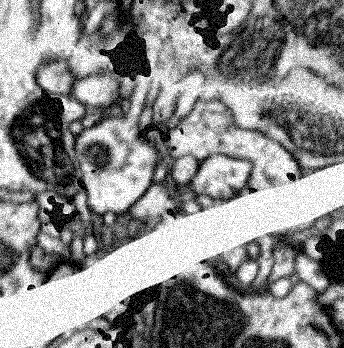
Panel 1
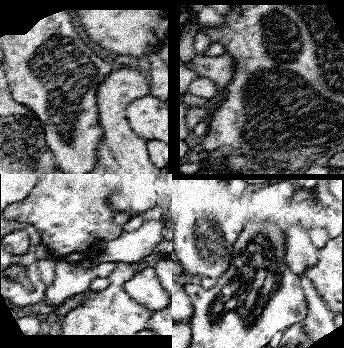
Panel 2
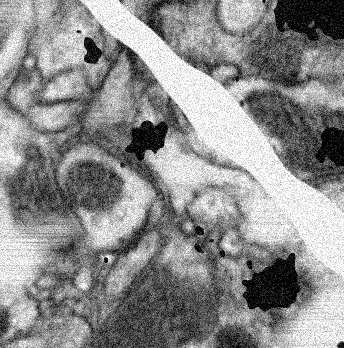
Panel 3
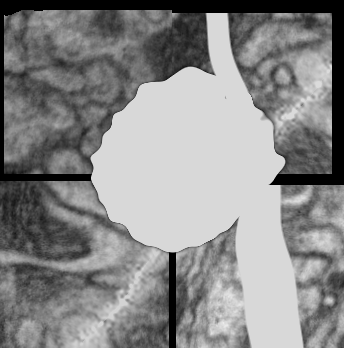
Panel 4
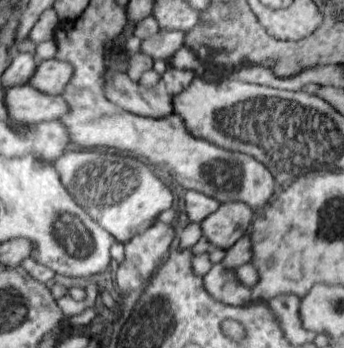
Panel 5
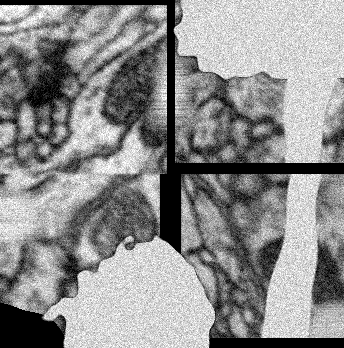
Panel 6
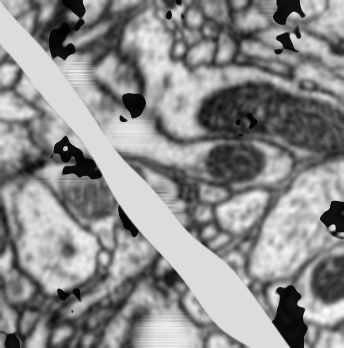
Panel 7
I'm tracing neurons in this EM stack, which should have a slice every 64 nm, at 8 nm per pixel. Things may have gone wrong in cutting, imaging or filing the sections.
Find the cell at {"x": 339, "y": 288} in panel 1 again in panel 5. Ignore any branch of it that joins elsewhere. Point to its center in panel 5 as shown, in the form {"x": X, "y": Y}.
{"x": 246, "y": 273}

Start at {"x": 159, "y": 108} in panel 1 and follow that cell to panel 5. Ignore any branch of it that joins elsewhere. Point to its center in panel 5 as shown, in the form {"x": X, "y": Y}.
{"x": 139, "y": 100}

